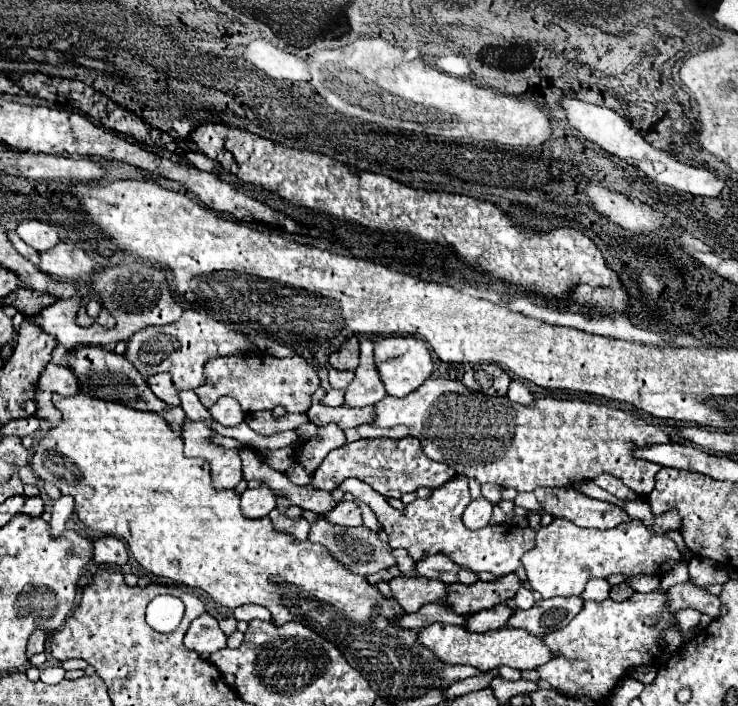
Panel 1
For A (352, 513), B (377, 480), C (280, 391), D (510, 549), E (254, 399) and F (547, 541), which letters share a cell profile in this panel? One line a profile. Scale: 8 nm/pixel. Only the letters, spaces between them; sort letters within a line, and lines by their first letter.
A
B
C E
D
F

